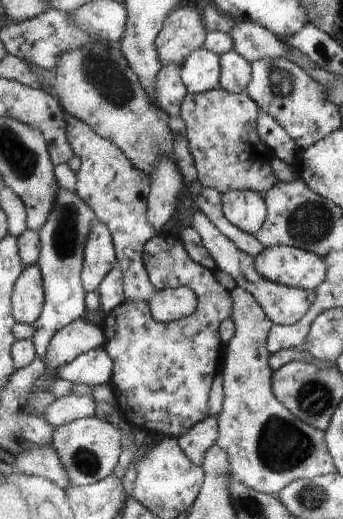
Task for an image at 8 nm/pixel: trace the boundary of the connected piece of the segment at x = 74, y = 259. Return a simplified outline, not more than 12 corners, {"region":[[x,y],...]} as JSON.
{"region":[[59,189],[39,230],[46,301],[40,359],[86,313],[85,250],[97,213]]}

